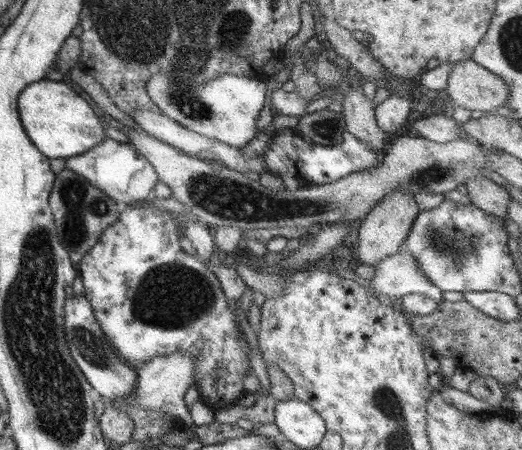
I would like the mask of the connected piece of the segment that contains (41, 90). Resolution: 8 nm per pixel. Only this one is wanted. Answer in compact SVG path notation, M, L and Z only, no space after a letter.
M44 77L27 85L18 95L16 105L26 136L48 159L82 155L100 145L107 137L108 122L101 120L88 100L63 81Z

